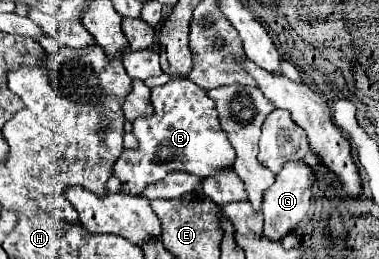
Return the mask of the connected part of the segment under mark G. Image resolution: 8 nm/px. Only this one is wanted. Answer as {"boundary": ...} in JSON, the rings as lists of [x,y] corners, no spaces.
{"boundary":[[[288,161],[282,171],[276,177],[276,183],[264,193],[264,237],[272,241],[284,239],[290,231],[298,227],[298,223],[308,215],[310,209],[310,199],[312,199],[312,179],[310,179],[312,169],[304,161]]]}

